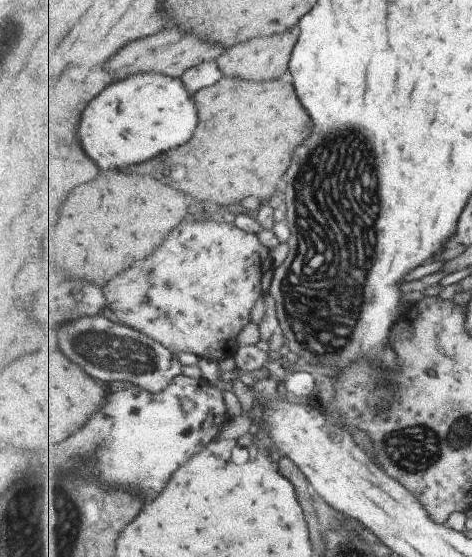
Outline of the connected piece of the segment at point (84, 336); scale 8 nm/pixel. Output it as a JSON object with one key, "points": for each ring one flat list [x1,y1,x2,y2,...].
{"points":[[104,315,83,316,58,327,58,346,73,363,92,378,116,385,133,385,149,392,166,390,184,371,180,359,164,345,154,341,135,328]]}

